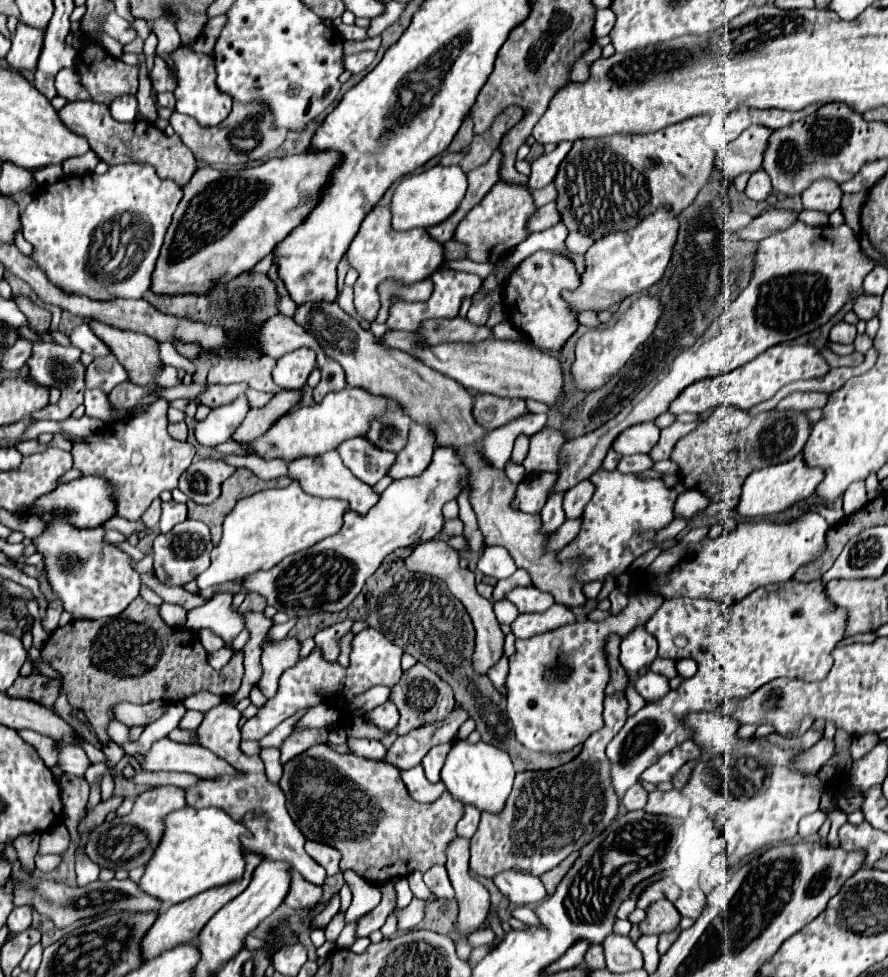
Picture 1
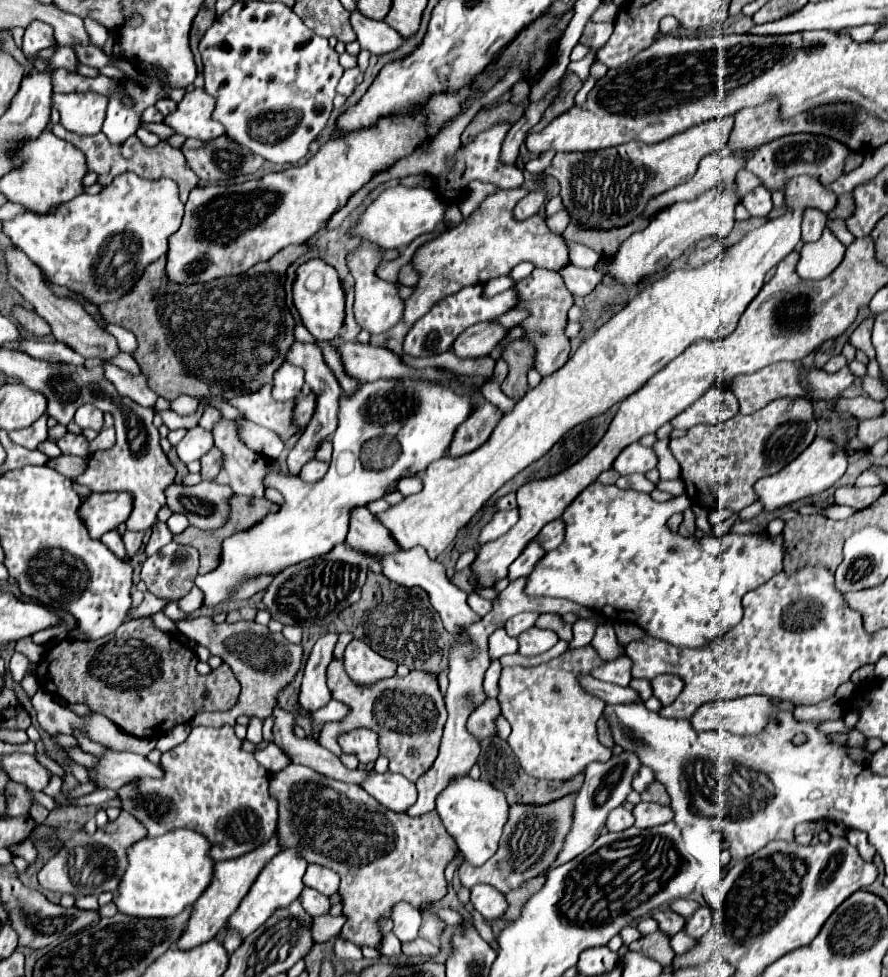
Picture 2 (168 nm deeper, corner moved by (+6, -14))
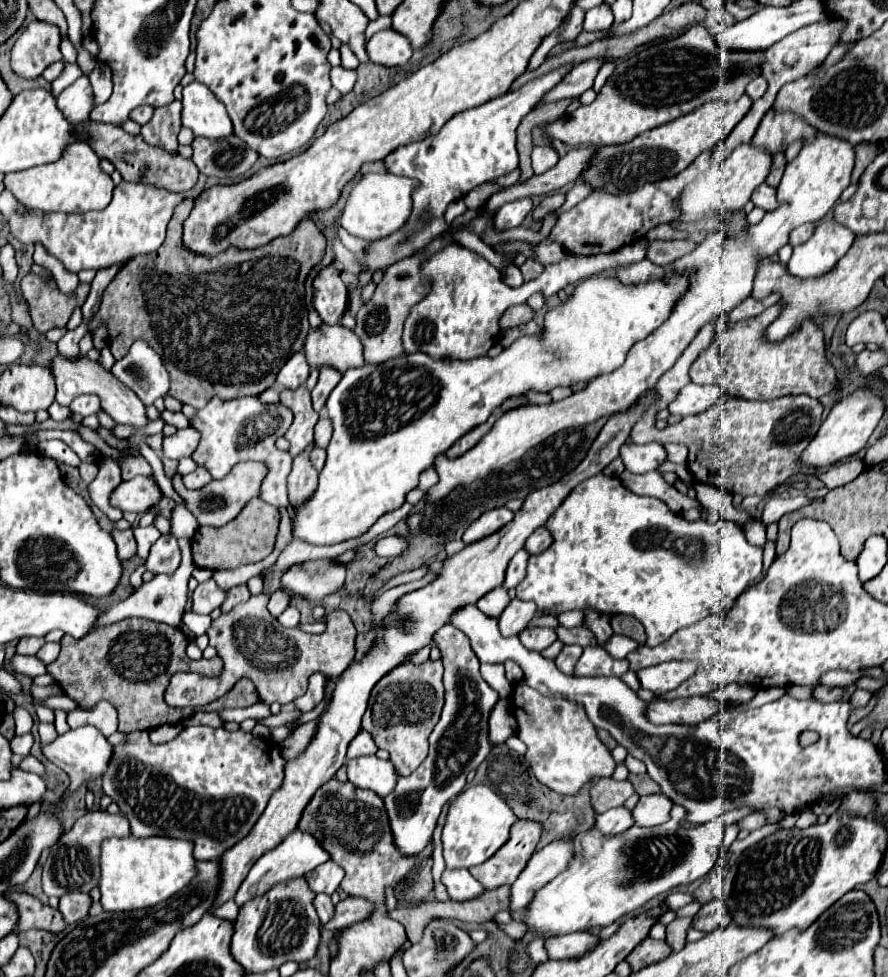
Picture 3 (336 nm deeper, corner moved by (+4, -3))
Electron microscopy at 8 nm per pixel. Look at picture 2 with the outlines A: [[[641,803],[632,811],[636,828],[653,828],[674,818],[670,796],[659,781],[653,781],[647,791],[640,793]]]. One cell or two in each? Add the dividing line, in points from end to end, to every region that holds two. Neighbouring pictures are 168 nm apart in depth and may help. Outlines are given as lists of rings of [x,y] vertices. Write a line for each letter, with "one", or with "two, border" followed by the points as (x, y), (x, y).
A: two, border (642, 801), (646, 800), (669, 805)

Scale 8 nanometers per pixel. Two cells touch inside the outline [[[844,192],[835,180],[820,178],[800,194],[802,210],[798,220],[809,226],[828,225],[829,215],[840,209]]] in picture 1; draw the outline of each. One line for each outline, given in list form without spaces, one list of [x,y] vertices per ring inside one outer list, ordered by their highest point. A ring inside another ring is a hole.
[[[820,178],[800,194],[800,199],[802,199],[802,209],[821,210],[830,214],[840,209],[843,196],[844,192],[835,180]]]
[[[802,209],[798,220],[809,224],[809,226],[826,226],[828,225],[829,213],[819,210]]]

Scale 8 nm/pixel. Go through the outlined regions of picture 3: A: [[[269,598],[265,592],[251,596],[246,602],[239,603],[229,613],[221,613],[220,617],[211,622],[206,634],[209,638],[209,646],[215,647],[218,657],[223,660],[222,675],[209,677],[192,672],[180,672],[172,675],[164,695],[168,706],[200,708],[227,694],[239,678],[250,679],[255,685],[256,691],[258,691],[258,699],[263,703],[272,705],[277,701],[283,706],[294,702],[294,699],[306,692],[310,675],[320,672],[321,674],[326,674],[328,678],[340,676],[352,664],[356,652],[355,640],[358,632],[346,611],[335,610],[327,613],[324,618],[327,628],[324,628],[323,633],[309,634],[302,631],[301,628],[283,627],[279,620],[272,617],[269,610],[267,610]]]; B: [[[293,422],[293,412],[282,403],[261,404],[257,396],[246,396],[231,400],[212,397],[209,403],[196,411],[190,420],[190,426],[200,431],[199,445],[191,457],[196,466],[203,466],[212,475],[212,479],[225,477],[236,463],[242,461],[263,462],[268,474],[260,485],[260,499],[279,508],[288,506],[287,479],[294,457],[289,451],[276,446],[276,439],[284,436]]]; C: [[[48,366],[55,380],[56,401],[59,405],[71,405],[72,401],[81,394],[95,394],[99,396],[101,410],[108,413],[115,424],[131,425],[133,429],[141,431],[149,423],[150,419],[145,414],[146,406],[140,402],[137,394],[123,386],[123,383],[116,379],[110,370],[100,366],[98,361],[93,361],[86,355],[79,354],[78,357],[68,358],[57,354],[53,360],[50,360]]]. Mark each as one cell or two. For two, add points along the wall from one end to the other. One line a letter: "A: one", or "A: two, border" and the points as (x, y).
A: one
B: one
C: one

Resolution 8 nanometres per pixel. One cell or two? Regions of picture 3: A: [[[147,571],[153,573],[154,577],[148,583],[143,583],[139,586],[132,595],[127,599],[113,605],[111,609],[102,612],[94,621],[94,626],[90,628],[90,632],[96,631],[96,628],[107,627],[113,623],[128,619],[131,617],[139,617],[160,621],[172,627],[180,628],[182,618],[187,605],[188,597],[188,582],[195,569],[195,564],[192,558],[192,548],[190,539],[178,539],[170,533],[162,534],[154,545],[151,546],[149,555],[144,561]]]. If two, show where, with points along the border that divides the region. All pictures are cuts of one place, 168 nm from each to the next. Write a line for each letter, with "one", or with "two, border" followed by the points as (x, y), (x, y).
A: two, border (178, 540), (181, 552), (180, 563), (170, 574), (162, 573), (154, 576)

